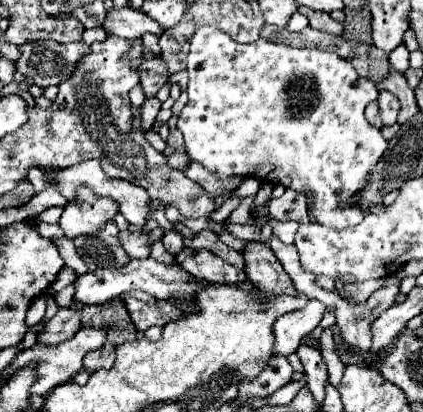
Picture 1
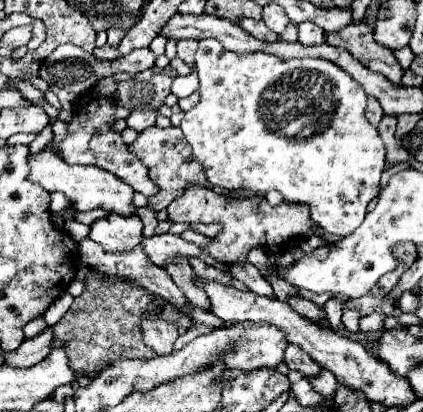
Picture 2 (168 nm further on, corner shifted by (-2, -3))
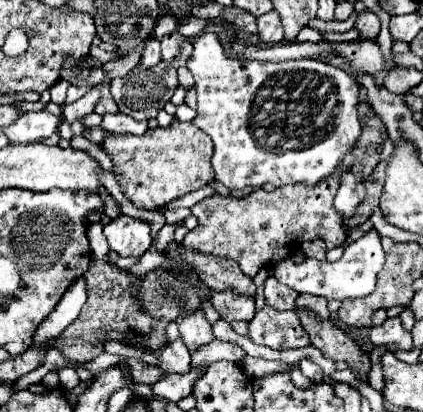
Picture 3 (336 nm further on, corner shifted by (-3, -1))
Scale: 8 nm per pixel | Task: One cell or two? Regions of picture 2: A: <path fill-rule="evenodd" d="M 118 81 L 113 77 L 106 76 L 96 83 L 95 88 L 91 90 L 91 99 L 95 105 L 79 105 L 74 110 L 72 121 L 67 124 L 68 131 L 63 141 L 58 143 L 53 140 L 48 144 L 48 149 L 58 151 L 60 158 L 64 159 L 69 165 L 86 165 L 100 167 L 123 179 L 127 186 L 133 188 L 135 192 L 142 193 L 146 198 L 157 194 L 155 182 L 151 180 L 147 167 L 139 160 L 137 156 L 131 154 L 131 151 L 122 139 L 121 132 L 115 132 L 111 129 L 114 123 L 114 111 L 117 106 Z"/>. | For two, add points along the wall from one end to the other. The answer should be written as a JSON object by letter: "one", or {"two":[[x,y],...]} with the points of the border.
{"A":"one"}

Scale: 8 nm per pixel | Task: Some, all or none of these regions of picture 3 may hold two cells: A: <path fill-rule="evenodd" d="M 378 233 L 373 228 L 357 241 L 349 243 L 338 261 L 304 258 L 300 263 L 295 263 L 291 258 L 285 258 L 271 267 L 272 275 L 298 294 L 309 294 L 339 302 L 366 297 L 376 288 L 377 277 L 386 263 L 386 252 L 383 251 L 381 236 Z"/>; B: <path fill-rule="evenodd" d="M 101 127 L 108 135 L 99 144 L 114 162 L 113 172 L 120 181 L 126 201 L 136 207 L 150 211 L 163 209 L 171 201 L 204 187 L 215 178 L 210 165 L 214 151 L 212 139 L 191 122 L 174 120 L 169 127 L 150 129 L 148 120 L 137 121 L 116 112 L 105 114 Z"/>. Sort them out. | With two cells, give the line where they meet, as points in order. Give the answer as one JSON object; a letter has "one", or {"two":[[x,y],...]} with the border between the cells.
{"A":"one","B":{"two":[[148,127],[146,132],[139,135],[108,133]]}}

